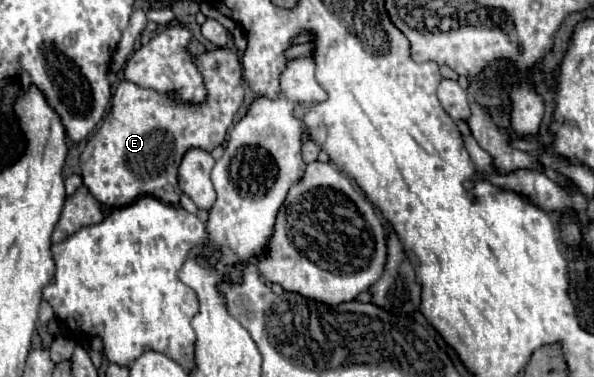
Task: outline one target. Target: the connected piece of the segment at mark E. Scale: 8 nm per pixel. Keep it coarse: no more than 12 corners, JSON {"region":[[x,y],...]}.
{"region":[[196,56],[202,104],[118,84],[80,154],[84,186],[124,208],[178,204],[178,166],[212,152],[244,100],[240,60]]}

